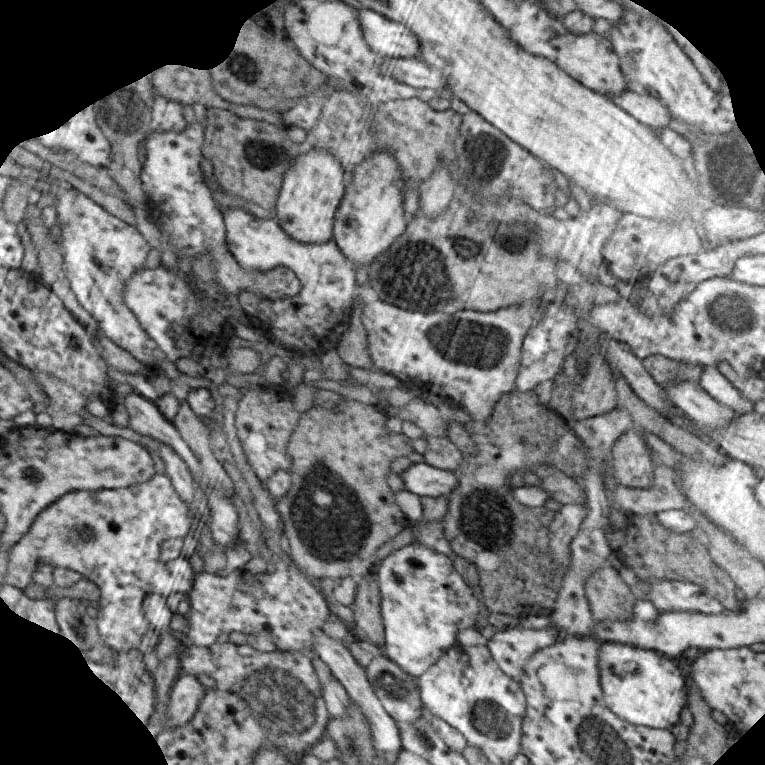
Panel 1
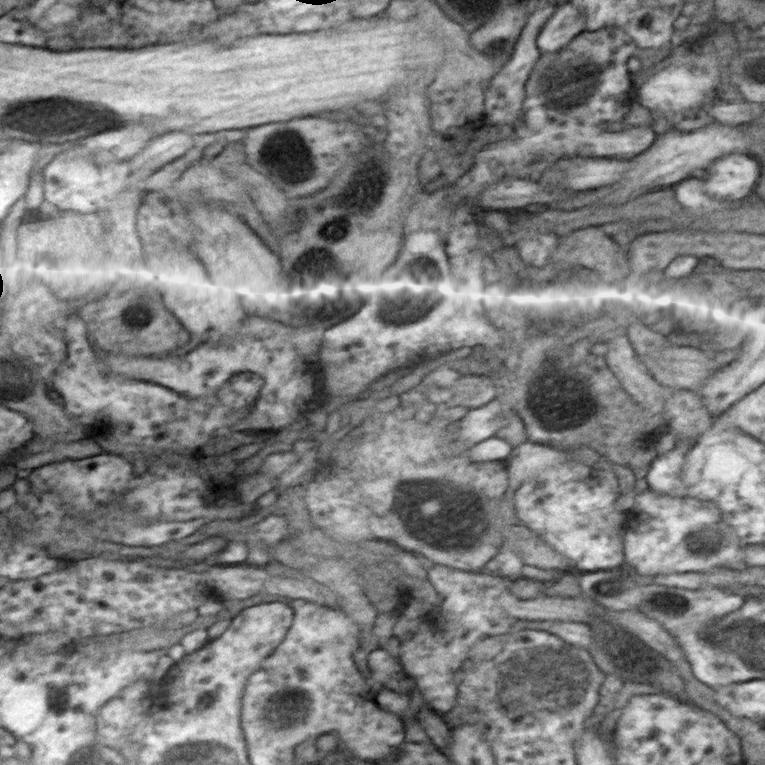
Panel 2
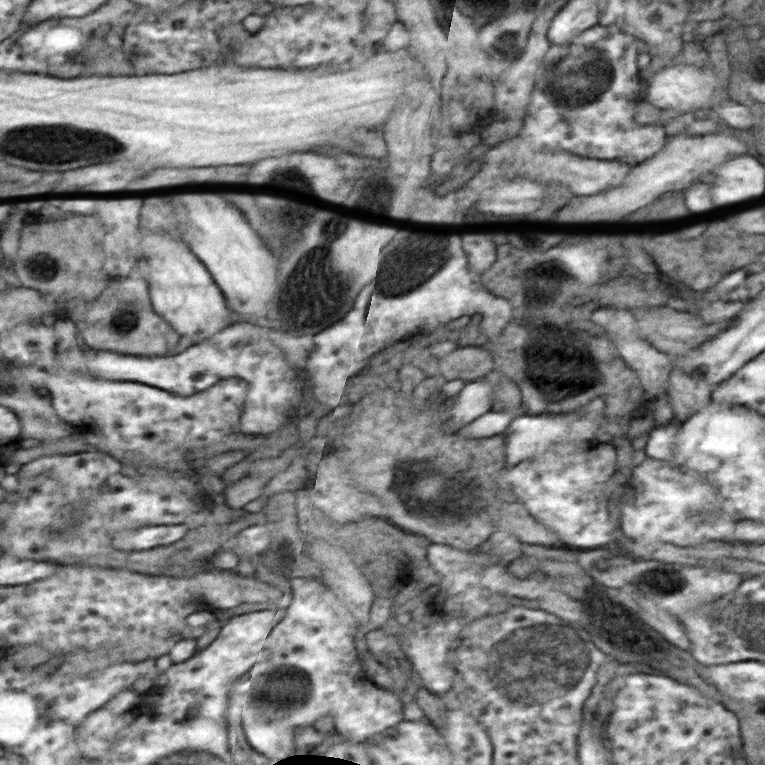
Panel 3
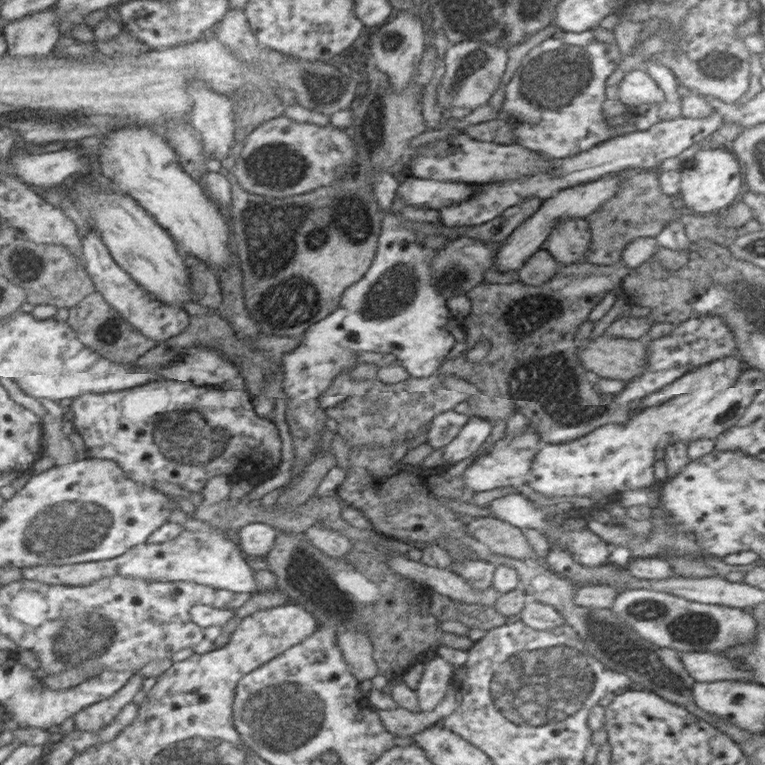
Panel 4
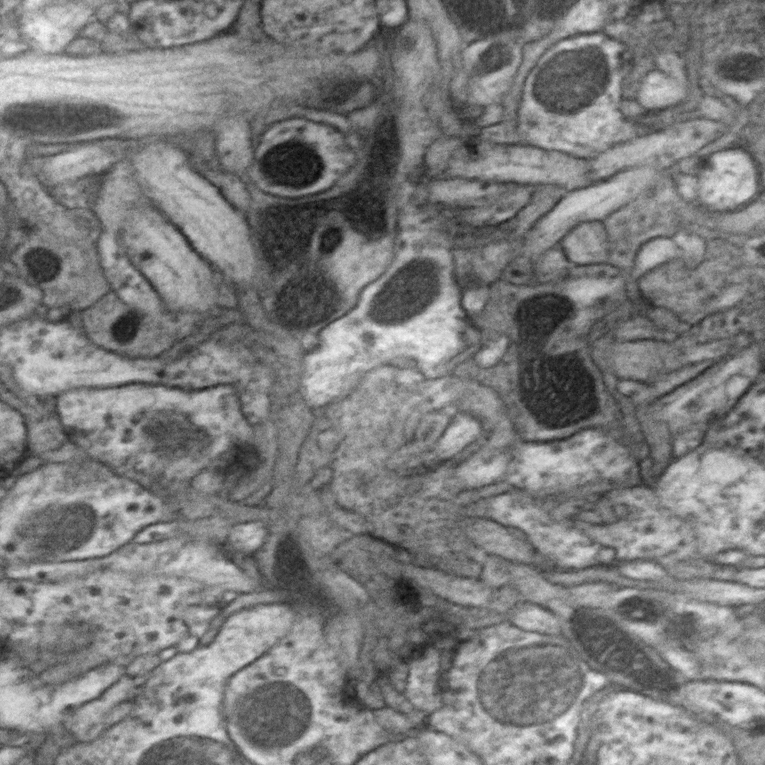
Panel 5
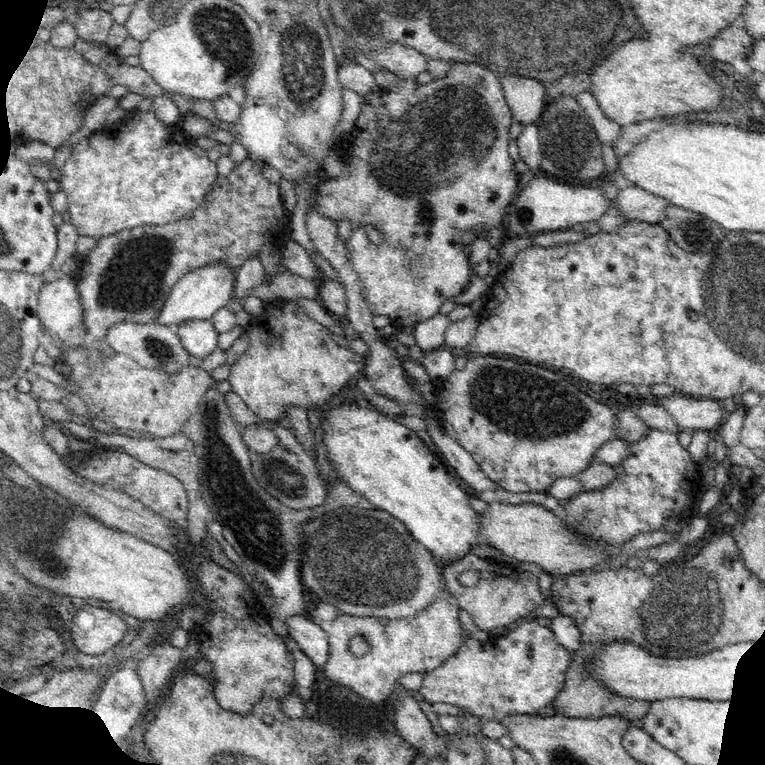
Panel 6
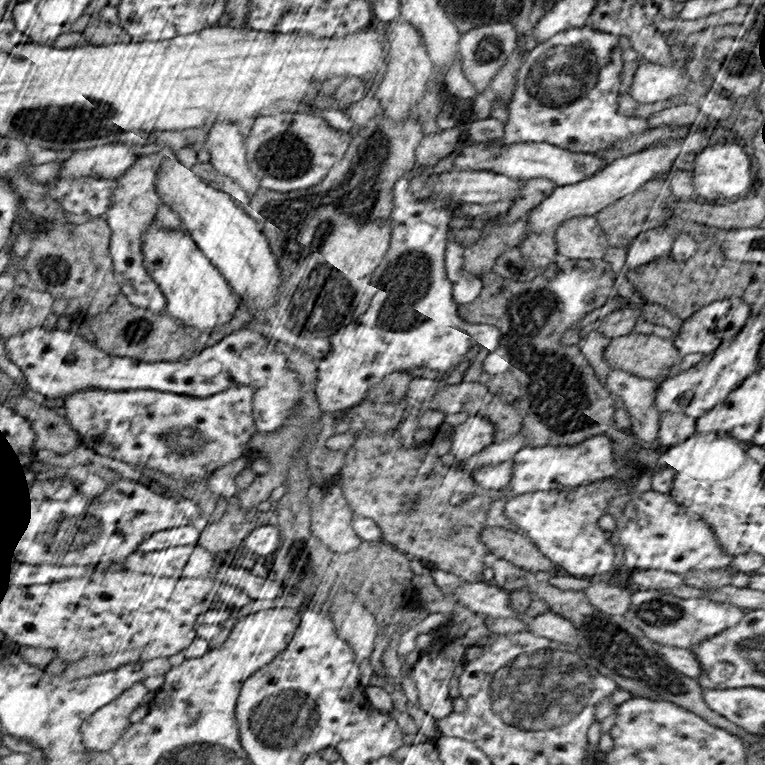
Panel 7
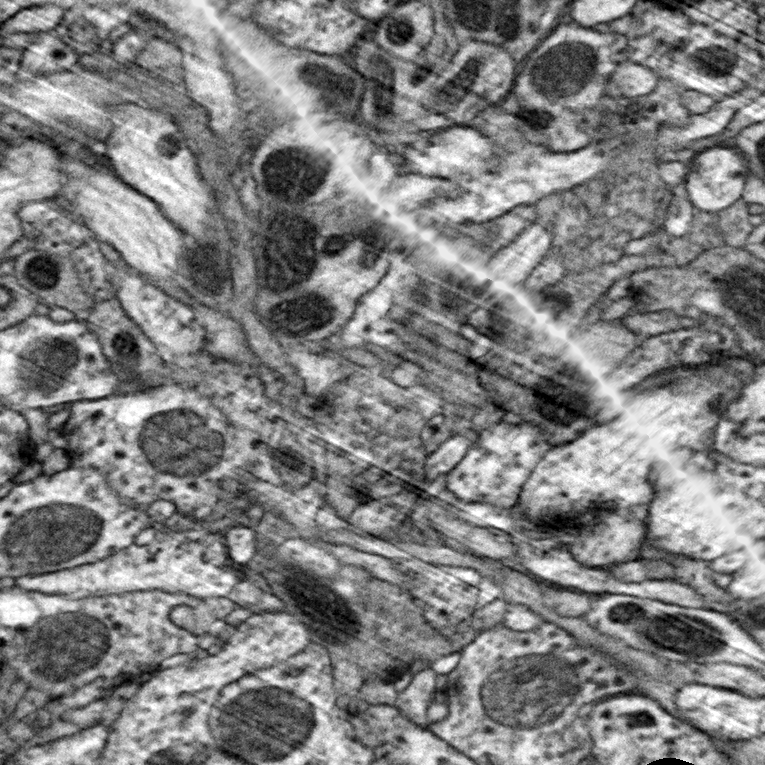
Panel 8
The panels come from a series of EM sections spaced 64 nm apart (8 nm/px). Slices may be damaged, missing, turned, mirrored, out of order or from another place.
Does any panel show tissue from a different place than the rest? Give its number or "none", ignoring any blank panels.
6

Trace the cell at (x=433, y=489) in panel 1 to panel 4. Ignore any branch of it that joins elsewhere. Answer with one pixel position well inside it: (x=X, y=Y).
(x=476, y=431)

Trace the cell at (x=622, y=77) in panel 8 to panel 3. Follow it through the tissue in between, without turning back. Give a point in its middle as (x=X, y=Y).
(x=685, y=89)

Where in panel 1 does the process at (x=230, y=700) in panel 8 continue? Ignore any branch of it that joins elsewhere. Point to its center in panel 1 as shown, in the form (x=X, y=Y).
(x=112, y=539)

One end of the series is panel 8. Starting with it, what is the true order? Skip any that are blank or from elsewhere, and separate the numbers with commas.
8, 4, 5, 7, 3, 2, 1

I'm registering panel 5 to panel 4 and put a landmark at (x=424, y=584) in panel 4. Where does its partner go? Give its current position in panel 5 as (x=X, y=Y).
(x=410, y=584)

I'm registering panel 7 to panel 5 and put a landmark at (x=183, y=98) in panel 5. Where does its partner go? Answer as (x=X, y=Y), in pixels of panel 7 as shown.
(x=174, y=92)

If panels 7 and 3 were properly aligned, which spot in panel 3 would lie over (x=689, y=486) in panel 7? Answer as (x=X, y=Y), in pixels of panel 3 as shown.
(x=685, y=450)

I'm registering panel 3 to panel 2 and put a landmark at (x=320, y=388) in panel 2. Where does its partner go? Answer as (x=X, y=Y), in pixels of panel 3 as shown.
(x=309, y=395)

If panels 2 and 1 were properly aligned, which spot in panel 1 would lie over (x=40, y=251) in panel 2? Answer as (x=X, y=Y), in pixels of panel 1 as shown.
(x=243, y=48)

